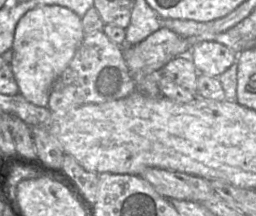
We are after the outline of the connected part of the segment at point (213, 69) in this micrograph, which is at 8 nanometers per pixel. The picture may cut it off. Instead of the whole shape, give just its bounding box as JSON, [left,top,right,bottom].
[185,40,238,77]

